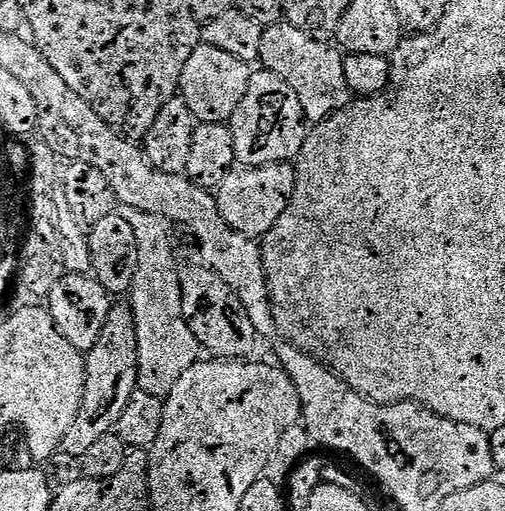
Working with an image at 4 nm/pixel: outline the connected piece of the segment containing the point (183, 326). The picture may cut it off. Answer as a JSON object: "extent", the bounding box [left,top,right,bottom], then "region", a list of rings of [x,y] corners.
{"extent":[116,203,201,399],"region":[[[123,203],[116,207],[116,214],[132,226],[137,241],[137,269],[129,291],[129,302],[137,328],[138,389],[164,399],[182,373],[201,356],[200,344],[181,312],[179,262],[173,256],[168,227],[160,215],[141,212]]]}

